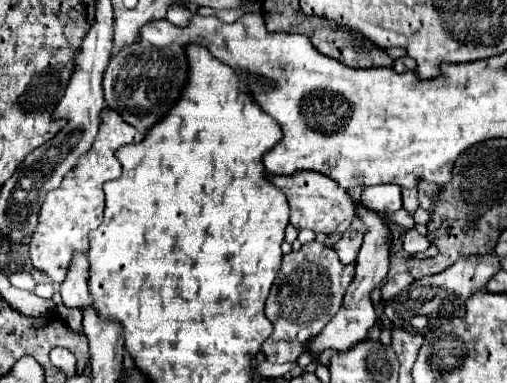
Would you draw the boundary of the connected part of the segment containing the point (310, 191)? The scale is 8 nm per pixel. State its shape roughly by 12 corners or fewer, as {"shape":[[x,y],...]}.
{"shape":[[317,172],[269,174],[291,206],[285,240],[331,234],[355,216],[353,200]]}

